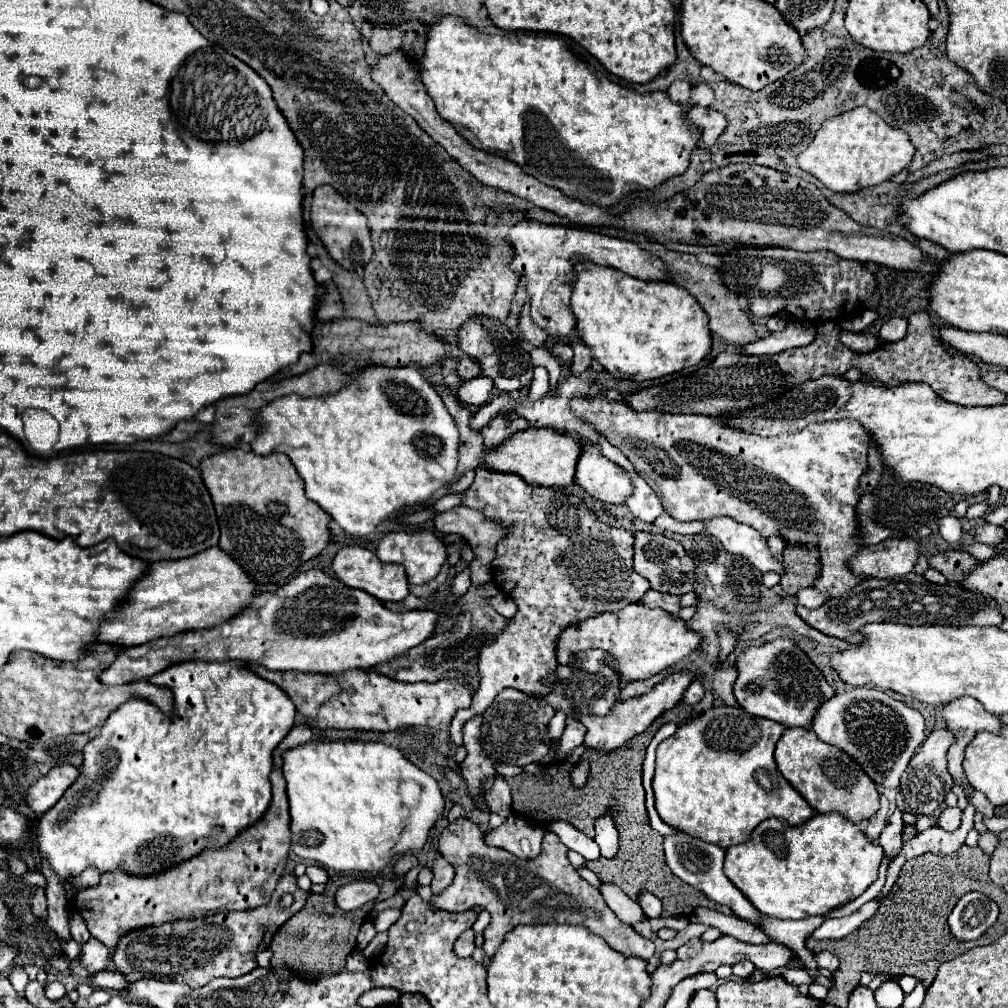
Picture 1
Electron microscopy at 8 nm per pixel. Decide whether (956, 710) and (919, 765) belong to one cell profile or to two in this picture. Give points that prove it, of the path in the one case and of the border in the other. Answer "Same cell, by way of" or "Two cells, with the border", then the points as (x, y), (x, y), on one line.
Two cells, with the border (946, 729), (954, 735), (953, 744), (950, 744), (946, 758), (948, 770), (955, 783)

